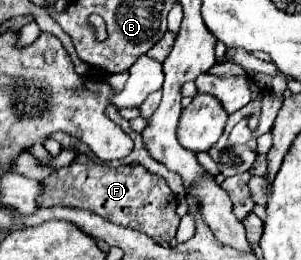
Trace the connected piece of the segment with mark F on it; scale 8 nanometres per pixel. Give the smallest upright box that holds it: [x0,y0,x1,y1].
[38,154,180,244]

